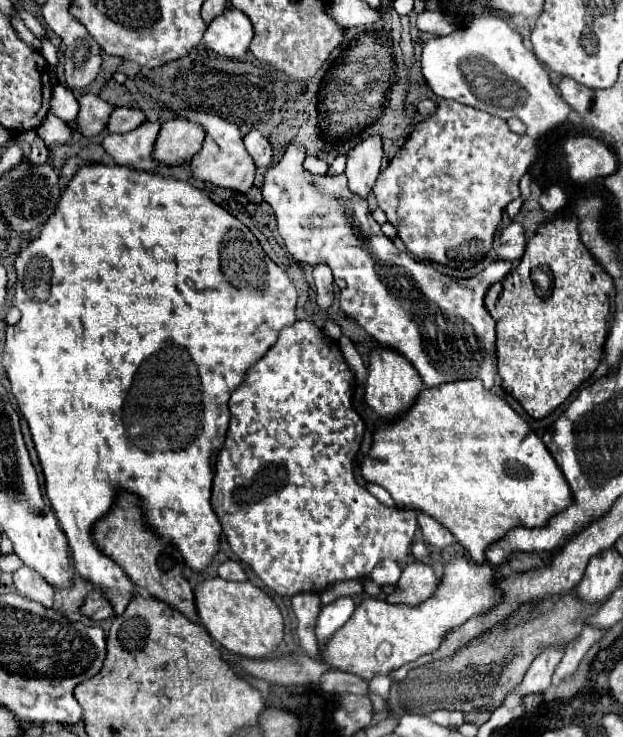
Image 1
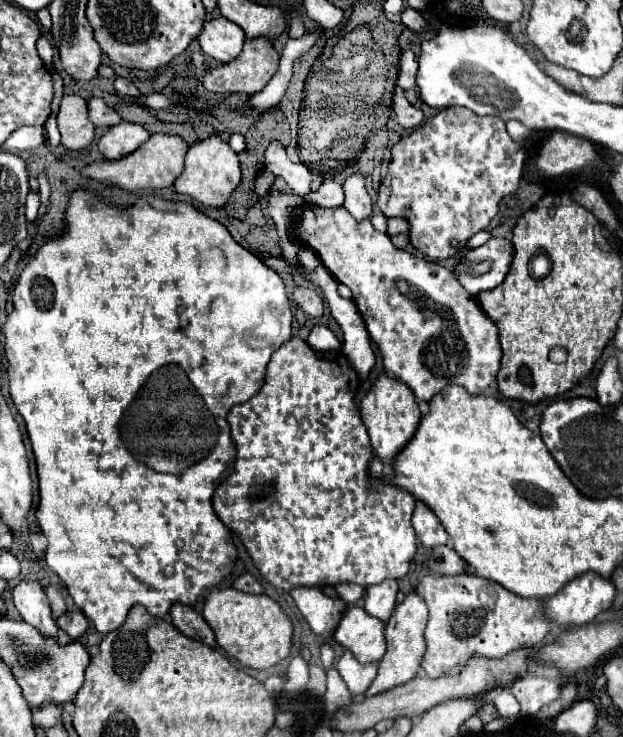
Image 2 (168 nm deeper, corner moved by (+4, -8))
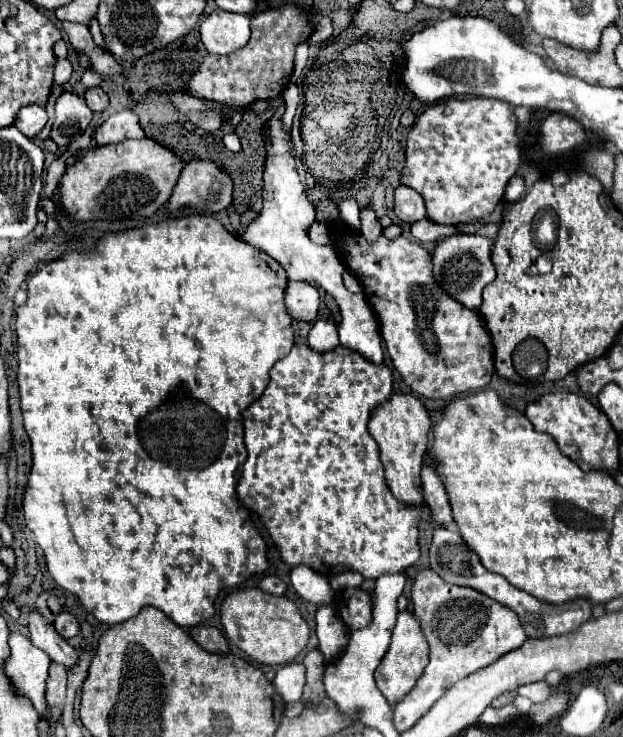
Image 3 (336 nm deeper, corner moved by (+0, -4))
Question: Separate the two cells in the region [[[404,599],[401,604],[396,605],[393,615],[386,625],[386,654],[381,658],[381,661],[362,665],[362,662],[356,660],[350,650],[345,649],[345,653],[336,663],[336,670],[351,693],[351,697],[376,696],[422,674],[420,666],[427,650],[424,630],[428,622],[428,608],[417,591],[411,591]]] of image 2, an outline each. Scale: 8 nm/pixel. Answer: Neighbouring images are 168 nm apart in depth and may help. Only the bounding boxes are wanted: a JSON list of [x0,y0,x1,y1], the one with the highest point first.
[[364,591,428,697],[336,650,378,698]]

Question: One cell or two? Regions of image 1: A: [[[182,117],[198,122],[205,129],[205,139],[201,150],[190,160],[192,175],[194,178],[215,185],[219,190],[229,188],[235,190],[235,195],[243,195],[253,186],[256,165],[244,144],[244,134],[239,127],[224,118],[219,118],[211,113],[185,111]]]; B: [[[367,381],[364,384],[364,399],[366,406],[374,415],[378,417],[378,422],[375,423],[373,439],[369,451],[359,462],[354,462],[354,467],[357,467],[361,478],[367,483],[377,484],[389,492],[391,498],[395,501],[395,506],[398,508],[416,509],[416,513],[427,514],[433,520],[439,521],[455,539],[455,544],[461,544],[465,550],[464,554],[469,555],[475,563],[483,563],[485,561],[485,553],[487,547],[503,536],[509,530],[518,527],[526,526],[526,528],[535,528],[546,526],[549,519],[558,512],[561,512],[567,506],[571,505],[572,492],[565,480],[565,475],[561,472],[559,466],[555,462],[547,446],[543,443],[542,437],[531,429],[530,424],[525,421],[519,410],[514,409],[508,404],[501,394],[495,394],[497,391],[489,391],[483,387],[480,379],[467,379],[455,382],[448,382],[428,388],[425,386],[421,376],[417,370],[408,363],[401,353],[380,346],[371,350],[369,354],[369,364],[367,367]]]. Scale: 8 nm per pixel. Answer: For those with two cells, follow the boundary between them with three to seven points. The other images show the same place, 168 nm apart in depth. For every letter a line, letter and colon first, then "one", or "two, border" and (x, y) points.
A: one
B: two, border (425, 386), (418, 393), (415, 400), (401, 413), (387, 420), (378, 419)

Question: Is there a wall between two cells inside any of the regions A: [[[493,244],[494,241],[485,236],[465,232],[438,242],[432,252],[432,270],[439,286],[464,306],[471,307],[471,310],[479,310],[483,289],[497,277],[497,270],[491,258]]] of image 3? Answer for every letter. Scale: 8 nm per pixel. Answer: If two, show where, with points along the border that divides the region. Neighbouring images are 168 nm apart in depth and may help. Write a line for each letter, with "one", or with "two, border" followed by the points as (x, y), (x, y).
A: one

